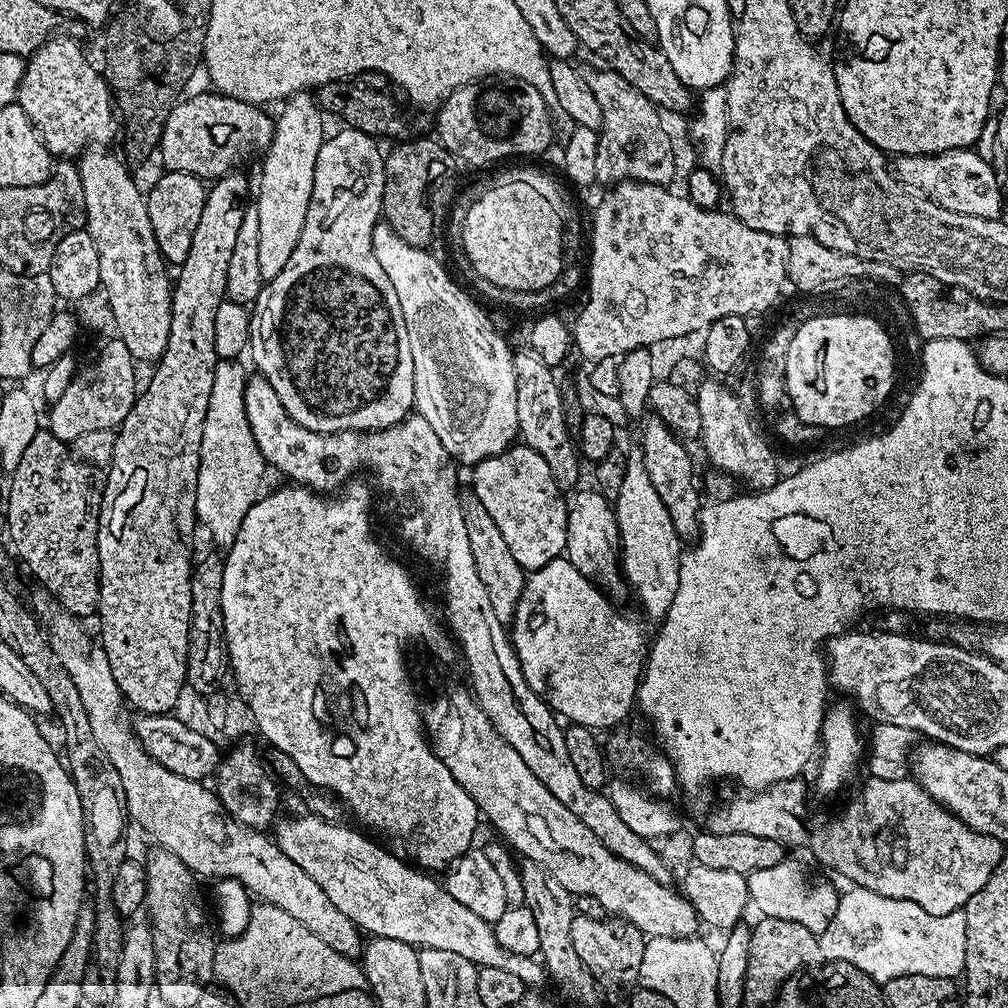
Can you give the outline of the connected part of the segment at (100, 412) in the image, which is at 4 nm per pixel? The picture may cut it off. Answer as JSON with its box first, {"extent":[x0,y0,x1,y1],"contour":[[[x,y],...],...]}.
{"extent":[46,338,138,442],"contour":[[[112,338],[107,341],[109,343],[100,352],[100,357],[93,364],[88,364],[84,369],[82,367],[75,373],[70,384],[63,391],[62,398],[50,404],[48,409],[48,418],[46,414],[47,431],[53,432],[55,436],[65,442],[70,442],[80,435],[88,433],[89,430],[113,430],[119,428],[120,423],[126,418],[126,414],[130,414],[130,410],[134,406],[138,395],[138,384],[136,388],[136,368],[137,361],[132,359],[130,350],[126,350],[126,346],[119,338]]]}

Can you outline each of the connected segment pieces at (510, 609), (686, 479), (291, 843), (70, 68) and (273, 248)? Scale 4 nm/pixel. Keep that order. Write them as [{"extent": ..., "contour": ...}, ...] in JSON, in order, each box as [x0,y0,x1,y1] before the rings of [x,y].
[{"extent":[460,490,526,621],"contour":[[[464,490],[460,492],[462,518],[466,518],[466,534],[470,537],[470,551],[474,553],[474,566],[478,570],[478,578],[486,586],[486,594],[490,594],[490,603],[494,605],[494,614],[502,621],[511,621],[516,613],[518,598],[524,589],[526,570],[510,554],[510,546],[506,546],[506,538],[502,538],[502,530],[494,523],[494,518],[486,514],[486,506],[478,502],[475,492]]]},{"extent":[639,414,702,542],"contour":[[[648,414],[643,417],[644,429],[640,432],[639,452],[642,454],[642,462],[646,466],[646,484],[647,487],[653,488],[662,498],[662,506],[665,512],[670,514],[672,528],[677,532],[681,541],[692,542],[700,535],[700,509],[702,507],[702,492],[698,487],[698,480],[692,477],[692,456],[687,452],[685,441],[681,440],[676,433],[672,432],[654,414]]]},{"extent":[275,814,546,986],"contour":[[[315,814],[303,815],[297,820],[282,822],[280,820],[275,825],[276,844],[280,847],[280,852],[286,854],[286,858],[290,858],[290,862],[302,866],[302,870],[306,870],[306,874],[310,874],[310,878],[314,878],[314,882],[318,882],[318,886],[322,886],[326,898],[330,898],[330,902],[334,902],[334,906],[338,906],[338,910],[342,910],[342,914],[346,914],[346,918],[350,918],[350,922],[354,922],[357,928],[361,930],[412,928],[413,937],[411,936],[411,939],[413,941],[424,940],[420,942],[428,946],[435,946],[438,950],[450,950],[454,954],[462,954],[462,958],[470,958],[470,962],[474,962],[480,968],[498,966],[498,970],[510,970],[510,974],[518,974],[518,978],[522,978],[522,982],[526,986],[540,984],[546,980],[546,969],[539,959],[530,956],[518,957],[518,955],[504,950],[498,944],[493,925],[468,910],[467,906],[458,898],[452,897],[440,880],[431,880],[428,877],[431,875],[427,871],[421,870],[411,863],[403,864],[398,857],[391,856],[386,849],[379,848],[372,840],[367,840],[363,836],[365,833],[355,827],[347,828],[344,824],[323,820],[322,817]]]},{"extent":[14,35,118,158],"contour":[[[53,35],[27,57],[14,100],[26,110],[53,157],[76,158],[89,146],[108,146],[115,136],[117,139],[118,112],[101,69],[88,61],[78,41],[60,35]]]},{"extent":[254,91,326,281],"contour":[[[307,91],[297,92],[289,96],[280,117],[275,117],[276,130],[268,151],[263,153],[264,169],[260,172],[260,197],[255,197],[254,212],[256,208],[256,239],[254,245],[257,250],[258,263],[262,269],[264,280],[270,281],[278,278],[282,270],[286,270],[286,262],[292,260],[294,250],[302,238],[302,226],[306,222],[306,210],[310,206],[310,194],[314,190],[314,166],[318,162],[318,150],[322,150],[326,139],[324,132],[325,113],[315,99],[308,97]]]}]

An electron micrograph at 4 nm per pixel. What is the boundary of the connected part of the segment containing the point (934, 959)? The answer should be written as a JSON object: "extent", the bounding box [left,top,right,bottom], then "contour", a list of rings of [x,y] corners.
{"extent":[818,886,966,986],"contour":[[[848,886],[846,890],[844,888],[839,897],[829,926],[818,936],[820,955],[825,961],[836,960],[837,965],[854,966],[881,986],[890,978],[906,974],[926,974],[930,978],[952,980],[963,973],[966,962],[966,918],[963,911],[957,910],[945,916],[926,914],[926,910],[914,902],[886,898],[882,894],[874,894],[874,890],[855,886]]]}

